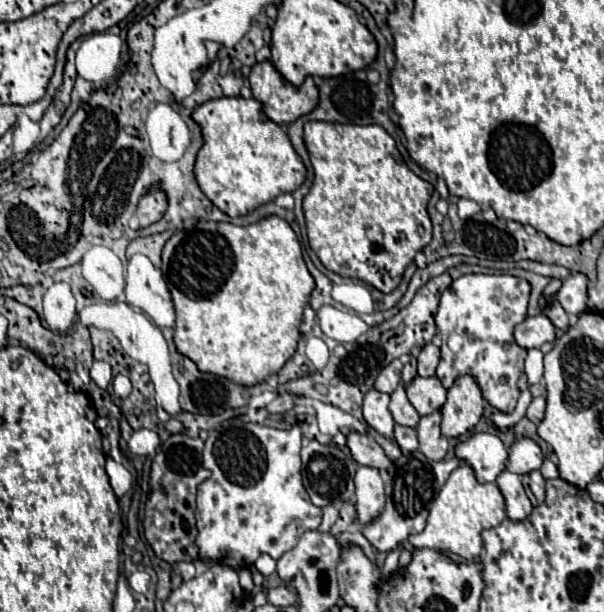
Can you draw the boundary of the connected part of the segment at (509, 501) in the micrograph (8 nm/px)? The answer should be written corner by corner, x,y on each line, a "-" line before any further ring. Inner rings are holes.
504,470
498,476
496,482
498,482
498,488
504,494
504,500
506,500
506,516
510,520
514,520
514,522
526,520
528,514
530,514
530,510
532,510
532,504
530,504
526,492
524,492
520,476

